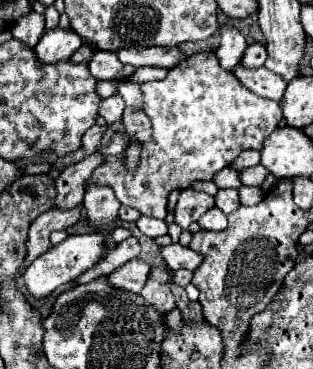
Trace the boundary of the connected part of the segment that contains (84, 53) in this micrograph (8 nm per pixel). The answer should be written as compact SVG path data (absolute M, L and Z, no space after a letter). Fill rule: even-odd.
M83 43L83 45L73 53L73 57L71 57L71 59L73 59L75 63L85 63L85 61L89 61L89 57L93 57L93 55L95 55L95 51L97 51L95 47L91 47L91 45Z

